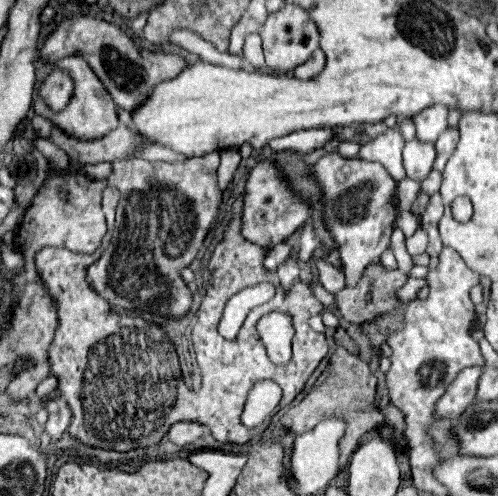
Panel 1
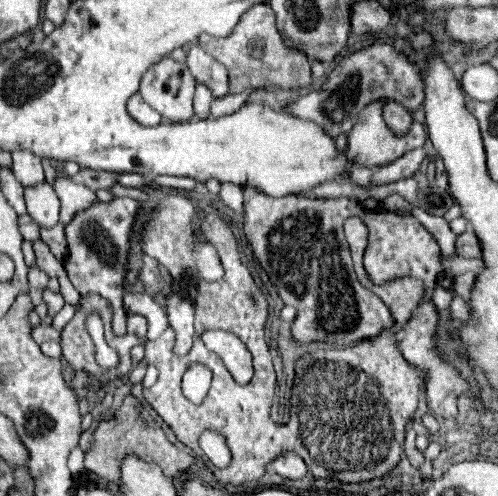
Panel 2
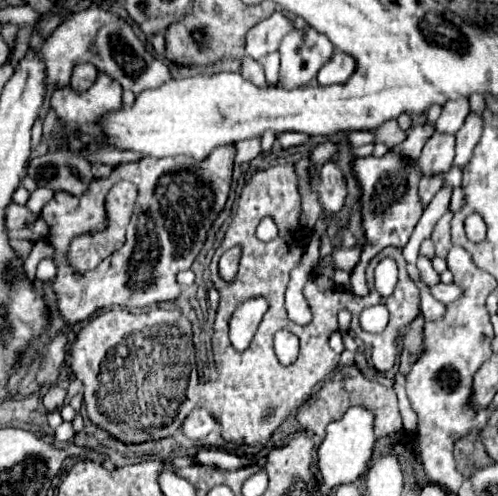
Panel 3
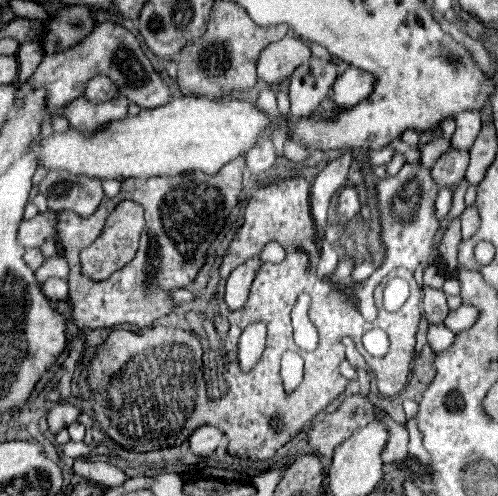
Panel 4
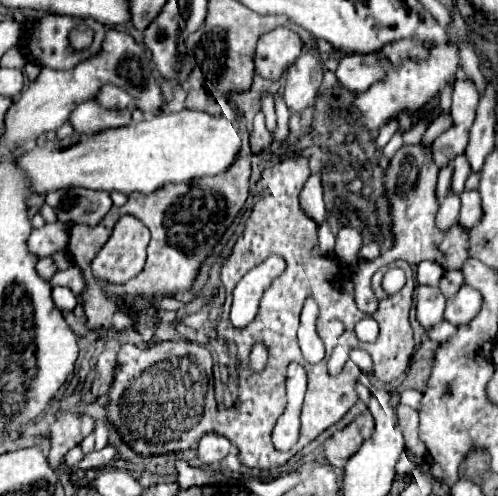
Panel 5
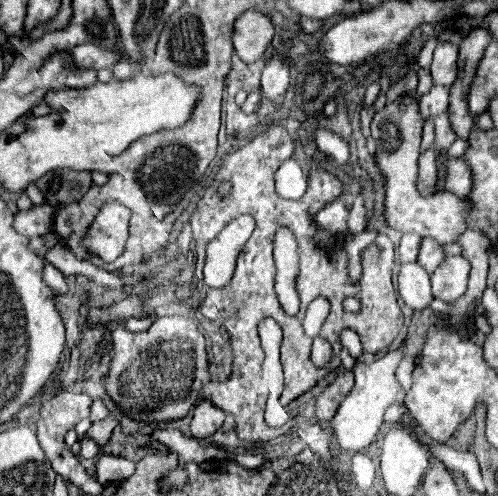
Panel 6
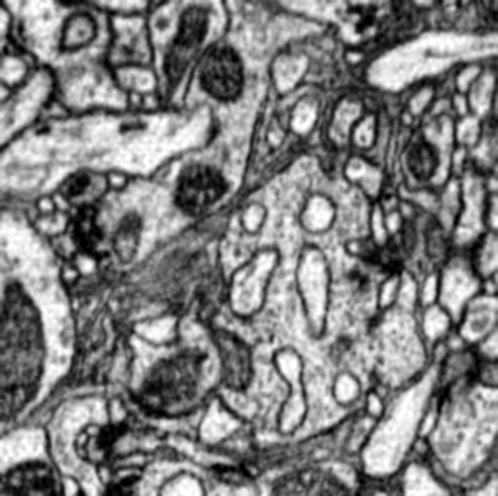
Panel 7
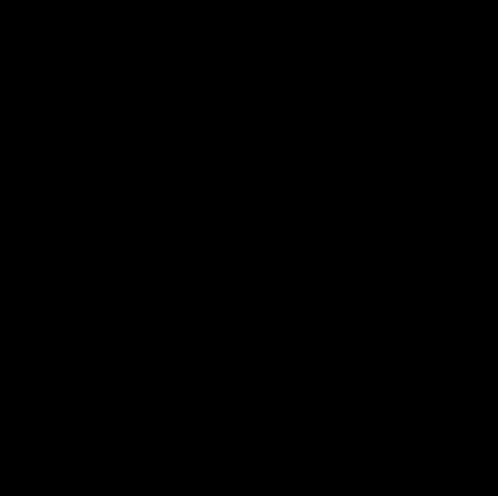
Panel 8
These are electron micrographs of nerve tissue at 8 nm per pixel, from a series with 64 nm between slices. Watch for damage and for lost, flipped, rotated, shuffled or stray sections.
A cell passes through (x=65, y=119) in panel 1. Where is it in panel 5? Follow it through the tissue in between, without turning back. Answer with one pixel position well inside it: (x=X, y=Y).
(x=87, y=118)

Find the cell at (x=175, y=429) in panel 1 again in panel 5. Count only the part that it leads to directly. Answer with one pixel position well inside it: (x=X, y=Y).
(x=213, y=449)

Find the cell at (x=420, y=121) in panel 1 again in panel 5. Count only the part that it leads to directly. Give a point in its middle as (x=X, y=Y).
(x=466, y=94)

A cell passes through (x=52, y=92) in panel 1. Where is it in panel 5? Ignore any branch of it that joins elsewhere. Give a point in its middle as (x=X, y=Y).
(x=111, y=97)

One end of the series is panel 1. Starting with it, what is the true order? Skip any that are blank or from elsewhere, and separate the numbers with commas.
1, 2, 3, 4, 5, 6, 7

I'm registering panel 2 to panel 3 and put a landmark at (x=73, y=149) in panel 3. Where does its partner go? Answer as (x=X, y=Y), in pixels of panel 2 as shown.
(x=403, y=182)

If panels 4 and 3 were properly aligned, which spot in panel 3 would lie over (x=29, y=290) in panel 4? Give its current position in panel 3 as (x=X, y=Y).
(x=23, y=274)

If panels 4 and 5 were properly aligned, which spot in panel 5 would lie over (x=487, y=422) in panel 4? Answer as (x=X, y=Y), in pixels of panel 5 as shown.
(x=482, y=411)

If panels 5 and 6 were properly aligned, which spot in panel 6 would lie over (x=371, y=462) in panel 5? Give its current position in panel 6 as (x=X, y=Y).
(x=350, y=415)

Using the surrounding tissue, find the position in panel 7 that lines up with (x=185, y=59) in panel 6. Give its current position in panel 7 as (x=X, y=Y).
(x=218, y=86)

